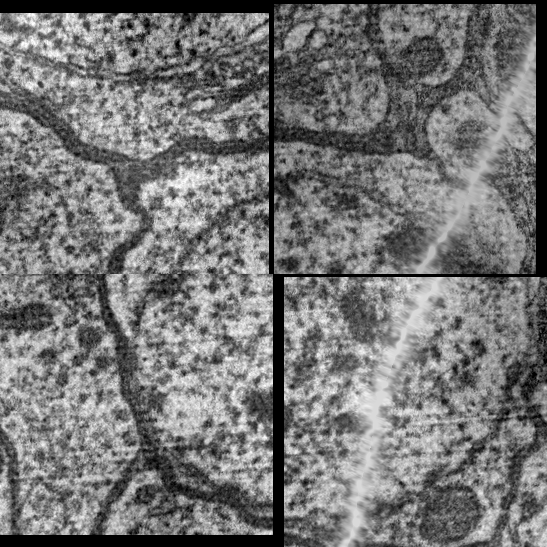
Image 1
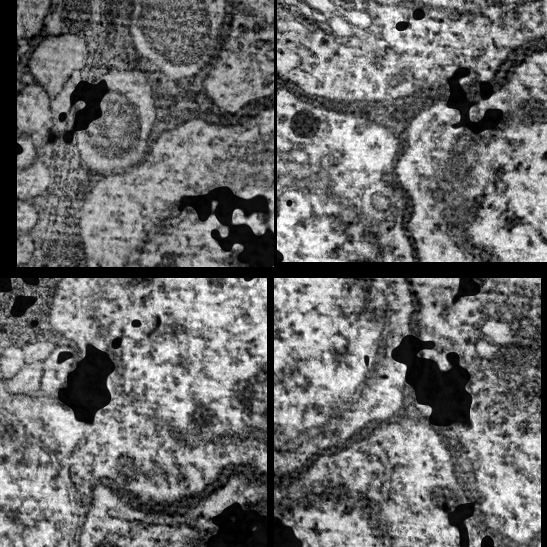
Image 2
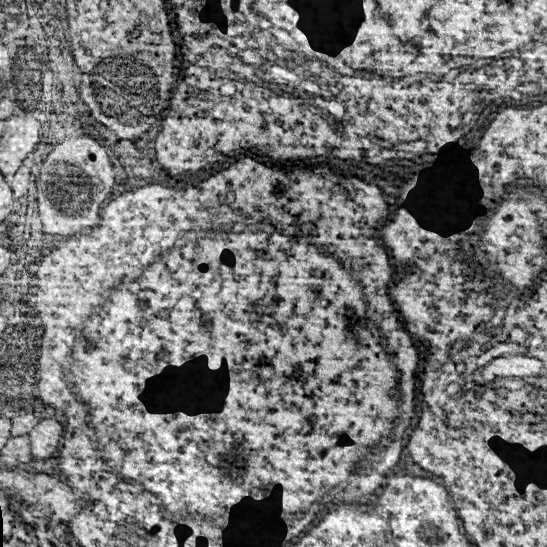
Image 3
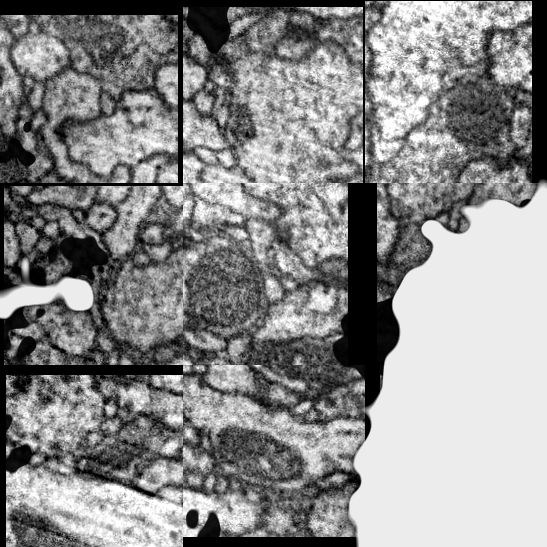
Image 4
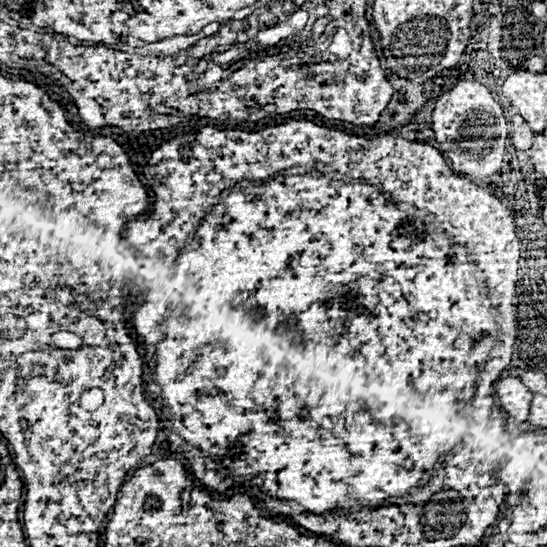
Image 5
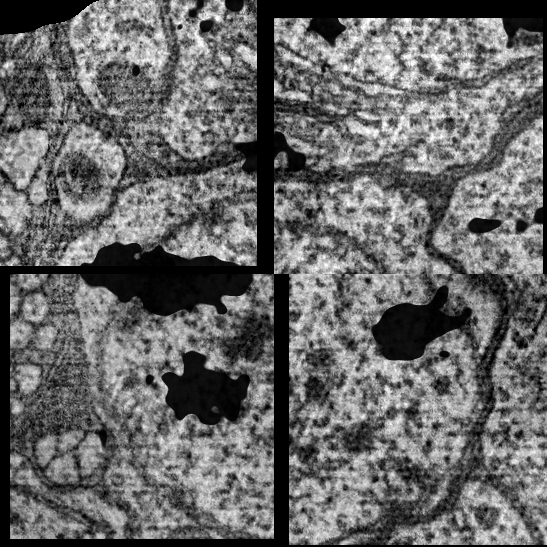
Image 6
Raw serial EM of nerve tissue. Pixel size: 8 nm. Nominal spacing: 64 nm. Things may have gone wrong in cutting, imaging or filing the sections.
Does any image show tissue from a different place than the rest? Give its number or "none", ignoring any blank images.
4

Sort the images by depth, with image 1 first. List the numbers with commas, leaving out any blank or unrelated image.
1, 6, 5, 3, 2

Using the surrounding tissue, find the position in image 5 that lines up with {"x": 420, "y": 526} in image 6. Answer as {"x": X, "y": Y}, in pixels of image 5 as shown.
{"x": 221, "y": 508}

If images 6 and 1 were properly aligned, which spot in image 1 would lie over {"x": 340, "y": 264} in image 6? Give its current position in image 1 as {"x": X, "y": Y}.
{"x": 237, "y": 238}

